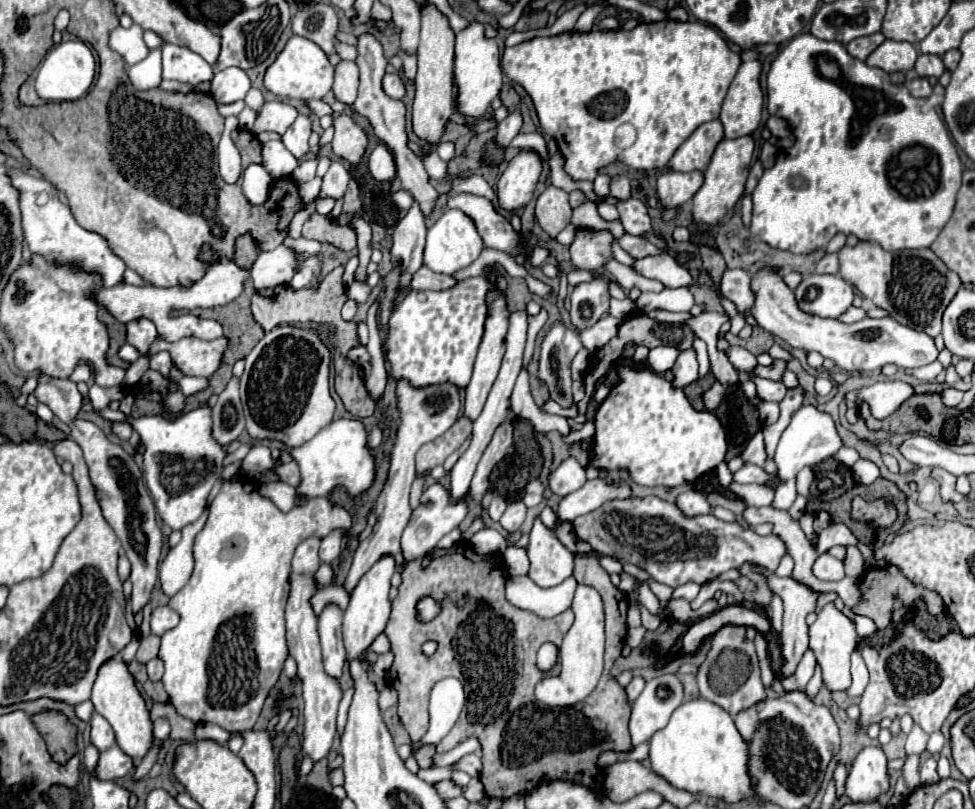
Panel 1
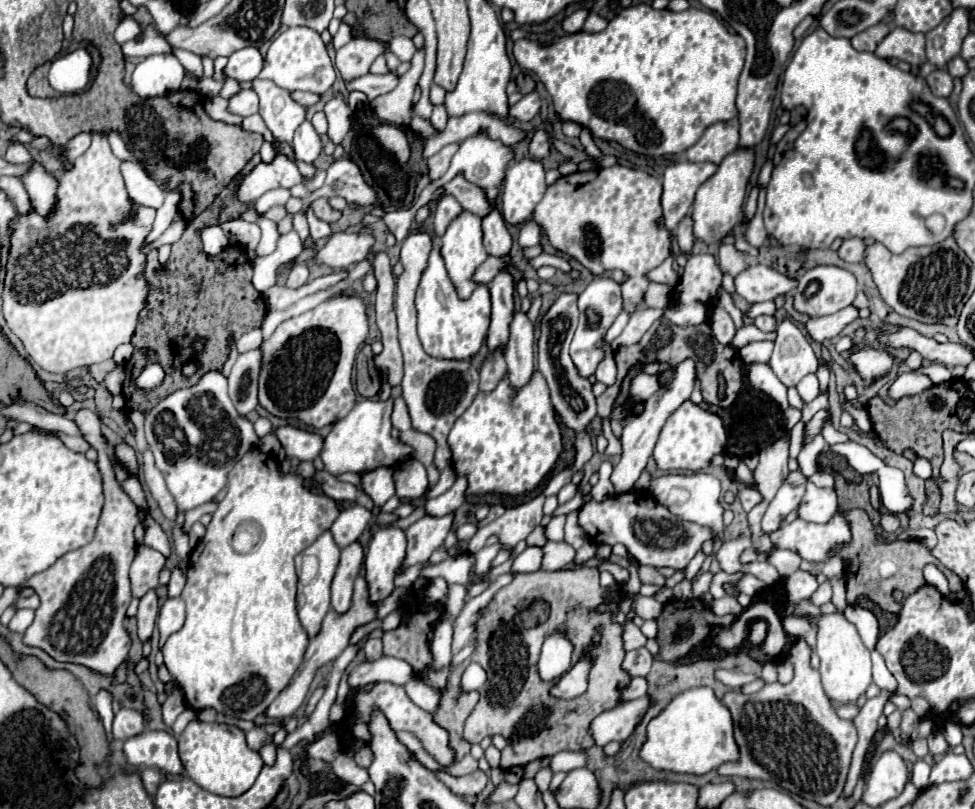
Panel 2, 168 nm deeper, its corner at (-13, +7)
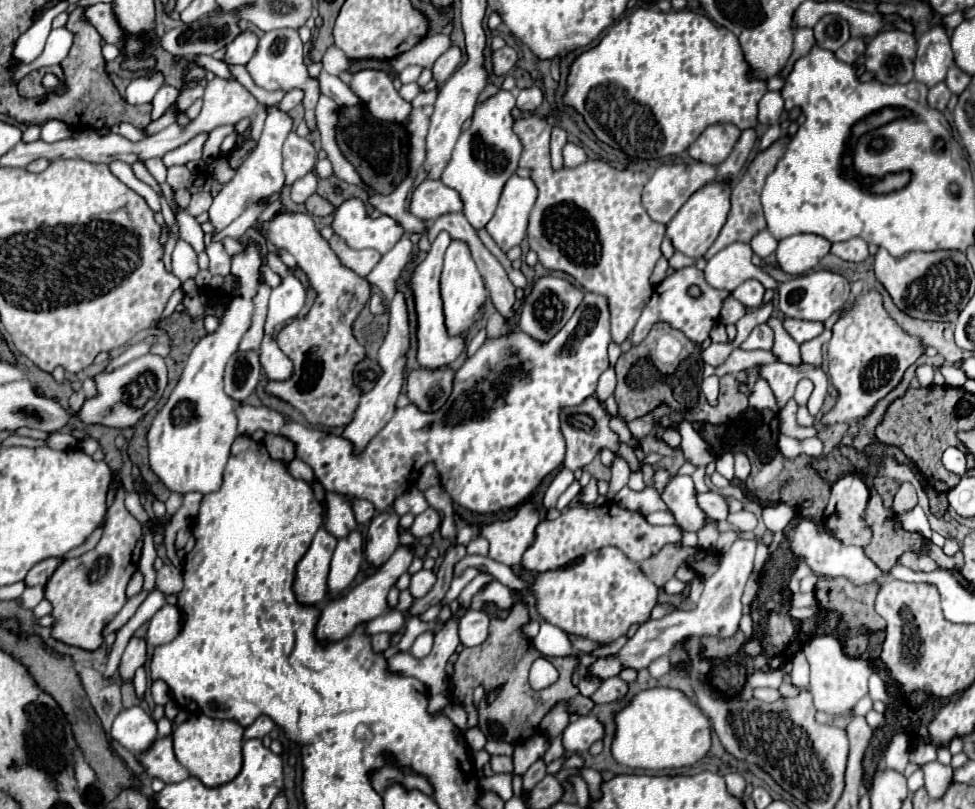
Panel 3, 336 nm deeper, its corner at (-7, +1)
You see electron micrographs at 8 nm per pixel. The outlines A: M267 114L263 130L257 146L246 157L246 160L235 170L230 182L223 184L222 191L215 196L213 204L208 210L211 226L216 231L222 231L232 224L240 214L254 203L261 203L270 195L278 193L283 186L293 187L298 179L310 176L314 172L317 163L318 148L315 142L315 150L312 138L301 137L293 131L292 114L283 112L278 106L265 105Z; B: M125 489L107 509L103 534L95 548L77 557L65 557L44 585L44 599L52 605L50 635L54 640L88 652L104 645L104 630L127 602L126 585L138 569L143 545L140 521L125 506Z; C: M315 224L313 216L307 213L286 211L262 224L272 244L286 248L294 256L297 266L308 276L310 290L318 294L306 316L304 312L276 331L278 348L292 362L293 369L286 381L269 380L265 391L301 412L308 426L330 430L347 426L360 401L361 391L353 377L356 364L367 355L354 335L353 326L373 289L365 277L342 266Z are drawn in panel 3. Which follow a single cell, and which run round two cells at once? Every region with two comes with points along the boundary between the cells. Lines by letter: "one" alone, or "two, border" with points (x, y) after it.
A: two, border (292, 131), (285, 137), (282, 144), (282, 173), (285, 183)
B: one
C: one

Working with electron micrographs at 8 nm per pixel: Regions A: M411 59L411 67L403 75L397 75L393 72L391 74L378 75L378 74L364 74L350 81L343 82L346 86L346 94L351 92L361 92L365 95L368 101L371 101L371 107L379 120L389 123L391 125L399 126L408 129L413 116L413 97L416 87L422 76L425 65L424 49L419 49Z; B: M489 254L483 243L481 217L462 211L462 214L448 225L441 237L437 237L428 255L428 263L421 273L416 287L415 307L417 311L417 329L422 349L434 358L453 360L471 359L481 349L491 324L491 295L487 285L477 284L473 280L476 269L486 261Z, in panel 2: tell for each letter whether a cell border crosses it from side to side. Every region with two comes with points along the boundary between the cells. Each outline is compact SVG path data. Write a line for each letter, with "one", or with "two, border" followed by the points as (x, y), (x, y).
A: two, border (399, 75), (396, 85), (391, 90), (378, 95), (371, 101)
B: two, border (435, 242), (440, 246), (444, 267), (456, 294), (462, 299), (468, 298), (477, 284)

